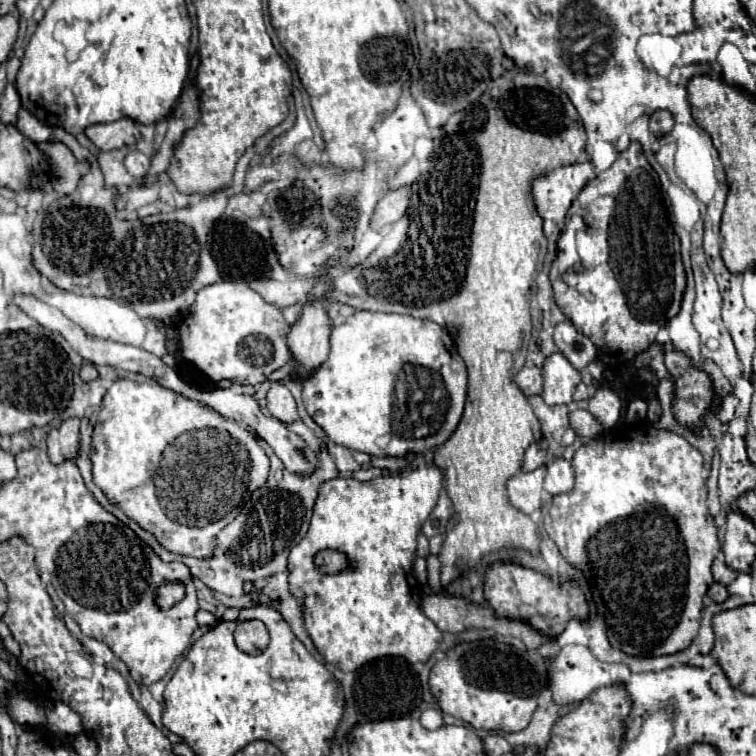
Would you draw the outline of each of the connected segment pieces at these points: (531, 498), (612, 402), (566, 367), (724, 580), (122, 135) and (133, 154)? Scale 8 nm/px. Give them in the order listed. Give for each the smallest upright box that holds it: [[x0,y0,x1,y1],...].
[[507,466,545,514],[589,388,621,428],[541,352,581,406],[713,560,737,586],[85,118,141,150],[123,150,151,178]]

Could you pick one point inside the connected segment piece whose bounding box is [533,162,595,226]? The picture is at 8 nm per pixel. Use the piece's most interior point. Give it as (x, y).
(554, 193)

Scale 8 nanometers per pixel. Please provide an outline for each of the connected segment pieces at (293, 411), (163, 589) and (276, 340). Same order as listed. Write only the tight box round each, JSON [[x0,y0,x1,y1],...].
[[267,382,299,422],[157,582,185,608],[179,280,291,386]]

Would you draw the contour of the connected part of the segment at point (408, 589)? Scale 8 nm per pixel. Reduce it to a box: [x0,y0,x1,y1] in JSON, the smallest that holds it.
[289,452,443,672]

